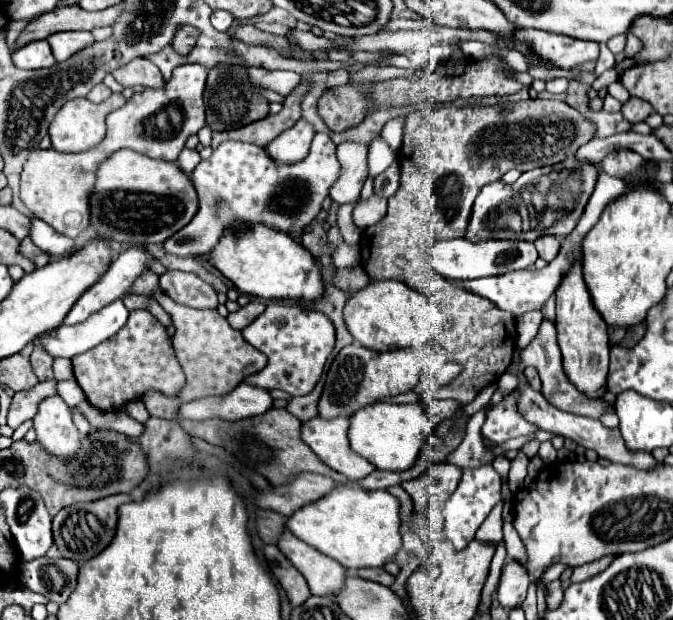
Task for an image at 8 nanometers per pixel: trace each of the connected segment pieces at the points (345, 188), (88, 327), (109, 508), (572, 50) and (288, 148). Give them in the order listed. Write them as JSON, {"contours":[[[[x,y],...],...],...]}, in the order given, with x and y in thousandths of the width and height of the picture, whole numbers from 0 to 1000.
{"contours":[[[[508,231],[502,234],[502,260],[505,260],[505,282],[490,305],[490,321],[502,331],[529,327],[535,321],[538,298],[547,285],[544,269],[547,240],[538,231]]],[[[172,482],[169,489],[152,495],[152,502],[134,508],[128,521],[86,527],[80,537],[62,547],[62,556],[77,576],[107,579],[110,573],[119,573],[169,544],[187,524],[190,508],[193,502],[184,495],[181,482]]],[[[163,798],[160,805],[146,805],[137,811],[113,811],[113,815],[92,821],[77,840],[80,876],[86,879],[92,898],[125,908],[125,905],[143,898],[149,889],[155,889],[172,863],[175,818],[181,811],[193,811],[193,808],[199,808],[196,798]]],[[[773,44],[770,63],[776,63],[776,69],[788,69],[788,76],[799,82],[799,95],[811,95],[811,102],[832,111],[847,111],[871,98],[889,95],[889,69],[880,66],[859,66],[841,56]]],[[[446,192],[437,205],[425,208],[419,218],[413,218],[395,237],[395,247],[413,263],[443,263],[458,250],[464,221],[467,221],[464,202]]]]}

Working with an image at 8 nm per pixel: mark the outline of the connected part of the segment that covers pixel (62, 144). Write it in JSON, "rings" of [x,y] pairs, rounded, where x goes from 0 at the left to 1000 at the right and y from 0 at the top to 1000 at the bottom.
{"rings":[[[169,150],[166,156],[160,156],[152,166],[137,166],[131,160],[107,160],[104,166],[98,166],[77,192],[74,198],[74,224],[77,224],[77,237],[92,244],[92,247],[104,247],[104,244],[128,244],[140,234],[149,231],[149,224],[155,224],[158,218],[158,185],[166,182],[169,176],[178,176],[187,166],[187,160],[178,150]]]}

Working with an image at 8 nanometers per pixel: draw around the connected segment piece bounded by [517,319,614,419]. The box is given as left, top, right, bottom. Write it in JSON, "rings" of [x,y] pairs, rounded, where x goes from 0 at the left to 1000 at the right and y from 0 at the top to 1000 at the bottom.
{"rings":[[[808,515],[802,521],[802,531],[796,537],[796,544],[788,550],[788,556],[773,566],[773,585],[768,597],[777,598],[782,592],[793,592],[802,602],[805,611],[805,637],[811,647],[817,647],[823,656],[835,660],[835,663],[847,663],[847,666],[859,666],[859,669],[871,669],[871,673],[883,673],[892,676],[892,669],[912,663],[912,650],[903,650],[897,644],[889,644],[886,650],[871,644],[868,637],[859,637],[859,627],[850,624],[850,618],[838,608],[835,598],[835,576],[832,576],[832,563],[826,556],[826,527],[820,518]]]}

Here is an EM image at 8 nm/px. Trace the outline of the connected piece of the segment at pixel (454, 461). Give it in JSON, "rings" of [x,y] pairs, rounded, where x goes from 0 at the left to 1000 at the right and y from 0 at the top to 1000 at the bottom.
{"rings":[[[719,660],[710,663],[707,669],[701,669],[701,676],[695,679],[695,692],[692,692],[692,705],[684,715],[684,721],[678,727],[672,727],[666,737],[660,737],[654,747],[666,747],[666,750],[681,750],[681,753],[692,753],[692,750],[716,750],[716,747],[731,747],[734,734],[719,721],[719,711],[713,705],[713,689],[719,682]]]}

